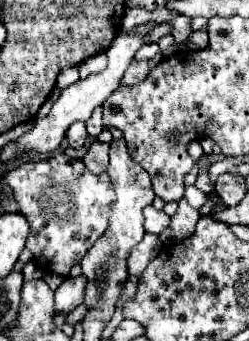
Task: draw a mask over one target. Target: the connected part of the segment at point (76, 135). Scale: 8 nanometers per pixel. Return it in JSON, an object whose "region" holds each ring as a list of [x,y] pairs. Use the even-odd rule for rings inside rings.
{"region":[[[74,122],[74,124],[68,128],[68,132],[66,132],[68,144],[74,146],[74,148],[84,146],[86,136],[88,136],[88,132],[86,132],[86,124],[84,124],[84,122]]]}

